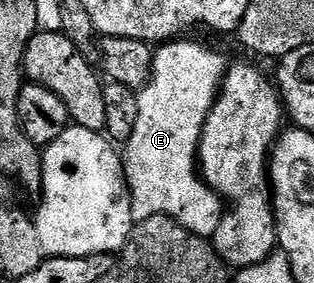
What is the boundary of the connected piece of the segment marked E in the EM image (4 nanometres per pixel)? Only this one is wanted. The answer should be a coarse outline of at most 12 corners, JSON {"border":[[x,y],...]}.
{"border":[[154,51],[121,157],[137,224],[211,240],[225,206],[197,159],[228,63]]}

